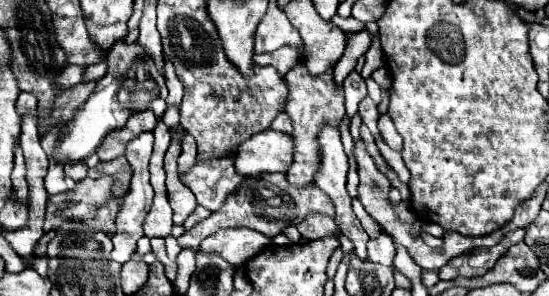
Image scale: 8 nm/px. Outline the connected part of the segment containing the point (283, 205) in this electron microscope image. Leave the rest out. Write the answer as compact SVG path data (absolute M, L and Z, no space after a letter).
M262 173L262 175L254 175L244 179L244 183L238 187L238 191L234 191L234 195L230 195L230 199L226 199L226 203L214 211L208 219L204 219L202 223L194 225L194 229L190 229L188 233L184 233L182 237L178 237L178 245L198 251L196 247L200 245L200 241L212 233L216 233L222 227L248 227L254 231L260 231L268 237L278 235L286 225L296 225L300 223L310 211L322 211L334 217L334 205L330 201L330 197L318 189L314 183L310 187L292 187L286 179L284 173Z

